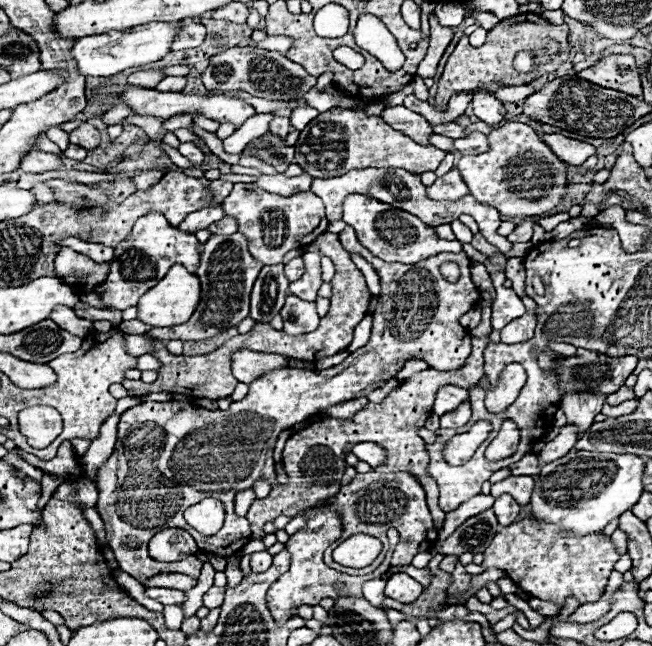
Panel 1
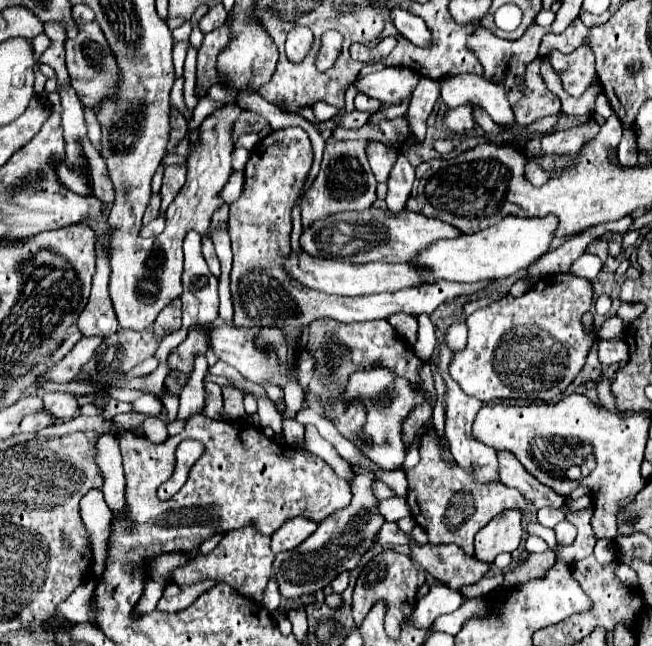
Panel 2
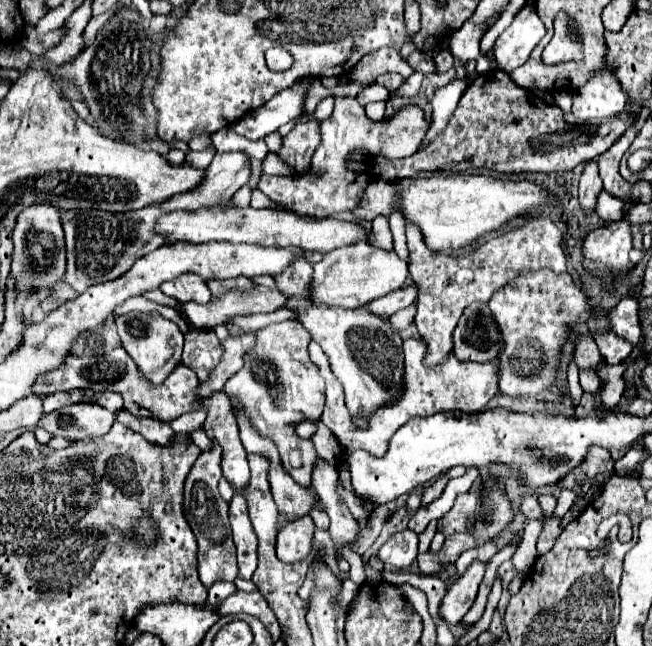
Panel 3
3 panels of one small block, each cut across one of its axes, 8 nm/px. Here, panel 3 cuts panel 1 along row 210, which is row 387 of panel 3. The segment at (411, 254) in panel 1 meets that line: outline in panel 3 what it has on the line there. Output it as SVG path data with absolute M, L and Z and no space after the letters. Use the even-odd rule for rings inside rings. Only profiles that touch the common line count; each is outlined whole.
M300 258L274 280L276 286L290 296L288 308L298 312L298 320L328 354L332 372L344 386L348 410L354 414L354 418L366 418L366 414L374 414L374 410L382 406L382 402L390 402L390 398L398 394L398 386L402 386L402 338L386 320L370 314L364 308L344 310L324 304L316 308L308 300L310 278L312 264Z

